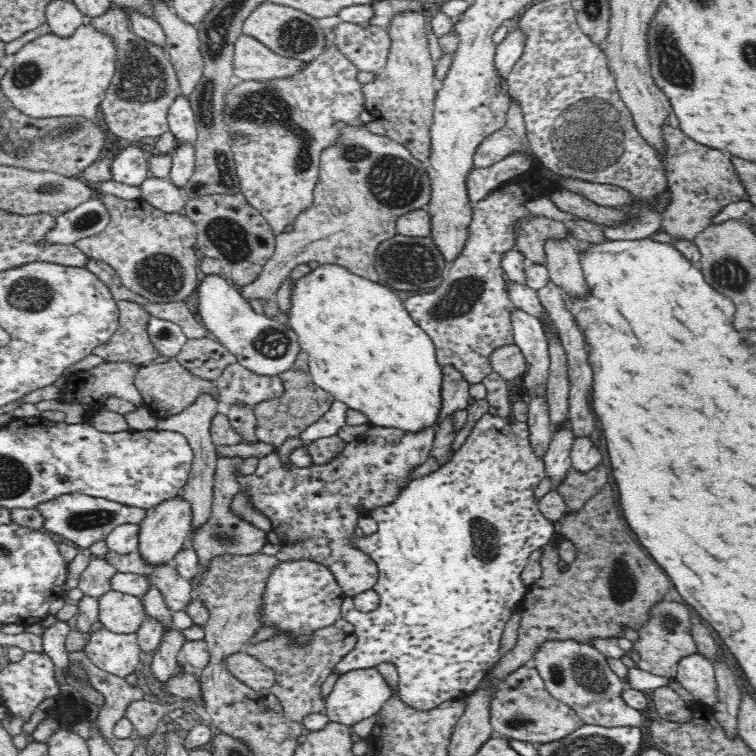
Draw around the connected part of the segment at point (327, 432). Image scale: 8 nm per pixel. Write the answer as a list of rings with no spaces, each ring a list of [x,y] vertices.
[[[334,401],[328,412],[317,422],[310,424],[298,438],[302,446],[307,447],[318,439],[333,437],[339,434],[340,430],[348,425],[346,423],[346,412],[349,406],[342,401]]]

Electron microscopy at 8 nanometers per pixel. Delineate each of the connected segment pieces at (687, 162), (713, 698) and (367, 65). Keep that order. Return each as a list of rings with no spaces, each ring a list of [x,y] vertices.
[[[662,124],[664,130],[664,140],[666,140],[666,148],[663,144],[664,155],[658,153],[658,159],[662,161],[662,169],[664,169],[664,177],[666,177],[666,195],[668,195],[668,206],[662,212],[662,230],[672,234],[677,238],[688,238],[693,240],[696,234],[708,228],[713,223],[713,218],[728,204],[740,202],[742,198],[747,198],[745,186],[740,182],[741,178],[736,176],[736,170],[732,166],[732,162],[728,160],[728,156],[724,156],[718,150],[712,150],[708,146],[700,146],[694,140],[686,138],[678,128],[666,126]]]
[[[696,653],[682,658],[676,676],[681,685],[694,696],[696,702],[709,707],[712,707],[719,697],[713,665],[702,654]]]
[[[342,22],[336,27],[334,47],[358,69],[358,72],[369,72],[377,74],[387,63],[388,50],[390,48],[390,37],[385,27],[360,26],[356,23]]]

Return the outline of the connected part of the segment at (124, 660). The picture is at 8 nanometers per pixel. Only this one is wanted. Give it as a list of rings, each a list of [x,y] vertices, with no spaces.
[[[96,630],[85,646],[88,658],[100,669],[126,678],[139,663],[140,647],[137,634],[115,634]]]

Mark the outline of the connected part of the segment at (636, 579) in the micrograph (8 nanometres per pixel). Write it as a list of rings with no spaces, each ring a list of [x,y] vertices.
[[[607,483],[598,494],[590,498],[580,510],[568,512],[559,521],[555,522],[555,532],[562,538],[572,541],[576,547],[576,559],[564,568],[558,569],[559,555],[556,548],[543,546],[544,554],[540,559],[542,577],[527,589],[522,600],[522,618],[517,635],[517,643],[507,652],[491,673],[486,677],[493,680],[502,678],[516,670],[518,666],[524,666],[532,660],[534,650],[538,644],[546,640],[570,639],[578,642],[587,642],[594,638],[611,639],[623,635],[622,628],[638,628],[648,618],[648,610],[656,602],[665,599],[665,594],[670,590],[670,580],[666,578],[664,569],[654,561],[647,550],[630,536],[630,528],[624,521],[622,512],[616,506],[614,490]]]

